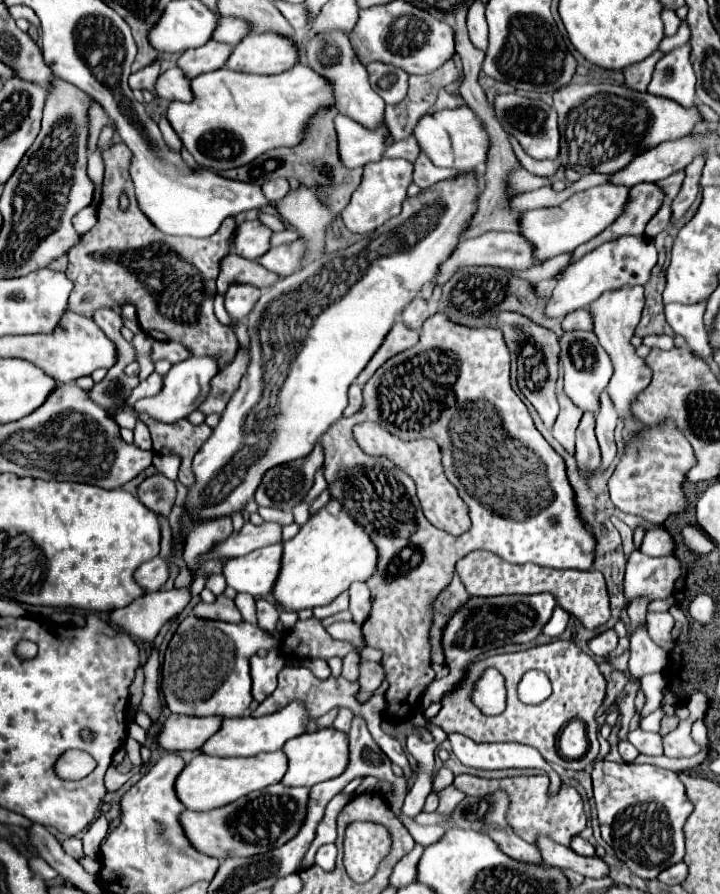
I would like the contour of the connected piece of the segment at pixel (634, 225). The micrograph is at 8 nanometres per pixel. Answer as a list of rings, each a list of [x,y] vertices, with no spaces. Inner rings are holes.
[[[637,183],[629,191],[629,205],[625,205],[625,213],[621,213],[621,217],[613,225],[601,231],[601,235],[595,235],[587,243],[579,245],[573,251],[573,261],[581,259],[585,253],[589,253],[605,241],[617,239],[621,235],[641,235],[645,231],[647,221],[659,211],[661,203],[663,191],[655,183]]]

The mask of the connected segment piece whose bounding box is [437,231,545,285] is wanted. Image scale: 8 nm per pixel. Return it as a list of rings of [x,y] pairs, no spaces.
[[[485,233],[481,237],[475,239],[463,239],[457,249],[445,259],[445,263],[441,265],[441,273],[437,277],[439,285],[443,285],[455,269],[463,267],[463,265],[497,265],[497,267],[505,267],[505,269],[515,269],[515,271],[525,271],[531,269],[535,265],[543,265],[545,261],[537,261],[537,257],[533,257],[533,245],[529,245],[529,241],[525,241],[525,237],[521,237],[519,233]]]

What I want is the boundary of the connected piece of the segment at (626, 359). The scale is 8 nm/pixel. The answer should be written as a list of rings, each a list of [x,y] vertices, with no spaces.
[[[638,285],[603,293],[589,307],[589,311],[593,315],[593,323],[595,323],[595,335],[601,343],[601,347],[609,353],[609,357],[613,361],[613,369],[615,369],[615,373],[609,381],[609,387],[607,387],[609,397],[613,399],[613,403],[617,407],[617,413],[623,419],[631,419],[631,421],[637,421],[637,417],[631,413],[631,403],[637,399],[639,393],[643,393],[647,389],[647,385],[651,381],[651,375],[653,375],[651,369],[645,367],[645,363],[637,355],[635,347],[631,345],[631,339],[640,321],[644,303],[644,287]]]

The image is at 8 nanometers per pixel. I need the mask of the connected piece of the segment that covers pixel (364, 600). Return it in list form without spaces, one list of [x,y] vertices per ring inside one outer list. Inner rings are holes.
[[[351,583],[349,587],[349,595],[351,595],[351,605],[349,611],[353,615],[353,621],[357,621],[359,625],[369,617],[371,611],[371,597],[369,597],[369,589],[365,583]]]

